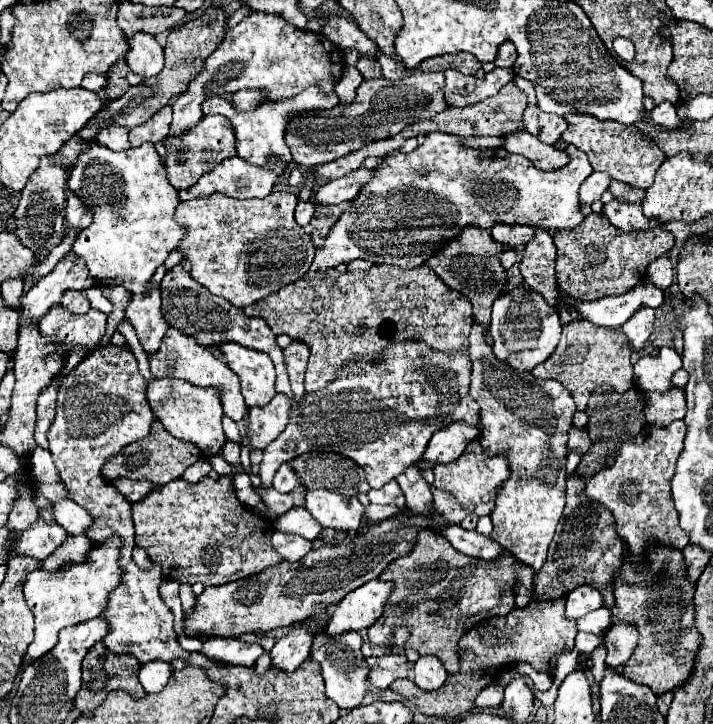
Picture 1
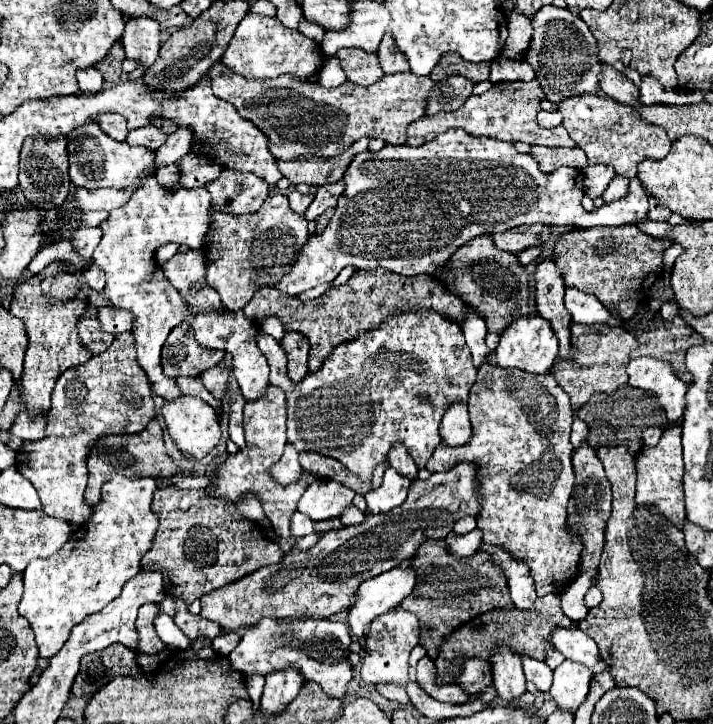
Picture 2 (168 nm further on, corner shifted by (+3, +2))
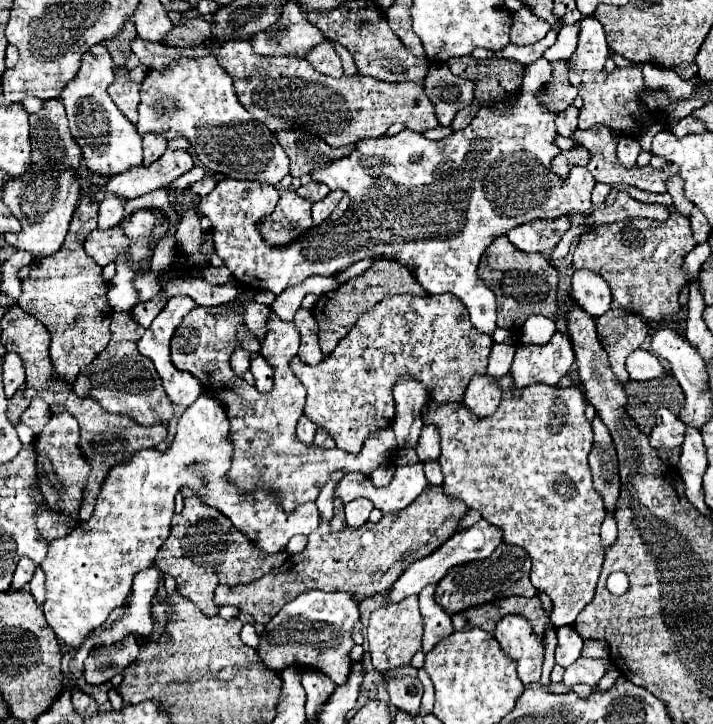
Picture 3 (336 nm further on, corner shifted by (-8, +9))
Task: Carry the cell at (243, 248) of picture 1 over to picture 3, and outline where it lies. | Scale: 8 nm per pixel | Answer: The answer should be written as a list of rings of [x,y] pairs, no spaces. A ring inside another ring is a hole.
[[[288,188],[280,194],[280,202],[274,212],[258,222],[258,232],[268,246],[288,246],[314,224],[310,210],[312,202],[296,196],[296,192]]]

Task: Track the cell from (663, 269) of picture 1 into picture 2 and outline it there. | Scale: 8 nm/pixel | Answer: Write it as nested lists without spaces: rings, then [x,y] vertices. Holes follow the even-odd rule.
[[[677,243],[671,245],[671,247],[663,253],[663,267],[665,267],[665,269],[671,269],[673,263],[675,263],[675,259],[677,259],[681,253],[683,253],[683,247],[681,247],[681,245],[677,245]]]

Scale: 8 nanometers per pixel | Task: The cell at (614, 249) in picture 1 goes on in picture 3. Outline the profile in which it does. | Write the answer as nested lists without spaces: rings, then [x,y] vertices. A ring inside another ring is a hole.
[[[678,212],[670,214],[666,222],[632,218],[582,234],[572,256],[572,266],[600,274],[608,282],[612,298],[620,308],[644,320],[660,320],[680,310],[678,292],[686,284],[680,266],[694,246],[690,220]]]

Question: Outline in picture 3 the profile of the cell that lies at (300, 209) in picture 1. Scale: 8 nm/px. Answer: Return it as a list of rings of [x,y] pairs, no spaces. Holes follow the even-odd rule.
[[[310,182],[310,184],[304,184],[296,190],[296,194],[300,198],[306,198],[310,202],[320,202],[322,198],[326,198],[328,192],[330,192],[330,188],[326,184],[320,184],[320,182]]]

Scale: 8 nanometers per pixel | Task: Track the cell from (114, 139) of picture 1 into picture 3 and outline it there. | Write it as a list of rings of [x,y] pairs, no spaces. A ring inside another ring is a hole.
[[[116,68],[116,80],[110,84],[108,94],[114,100],[114,104],[118,106],[118,110],[132,122],[136,124],[138,120],[138,92],[140,92],[140,84],[134,84],[126,78],[128,68]]]

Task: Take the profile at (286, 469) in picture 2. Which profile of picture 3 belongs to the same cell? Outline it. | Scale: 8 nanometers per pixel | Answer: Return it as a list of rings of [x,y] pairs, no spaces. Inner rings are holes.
[[[302,416],[300,420],[298,420],[298,428],[296,428],[296,434],[298,434],[298,440],[302,442],[302,444],[312,444],[312,440],[314,440],[314,434],[316,434],[316,424],[312,424],[306,416]]]

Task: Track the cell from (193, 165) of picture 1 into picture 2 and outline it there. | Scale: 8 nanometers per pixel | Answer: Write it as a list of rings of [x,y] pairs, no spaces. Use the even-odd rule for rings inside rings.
[[[187,153],[179,161],[179,167],[181,167],[181,187],[185,189],[205,187],[207,183],[217,179],[217,175],[221,175],[221,165],[213,161],[209,163],[209,159],[197,153]]]

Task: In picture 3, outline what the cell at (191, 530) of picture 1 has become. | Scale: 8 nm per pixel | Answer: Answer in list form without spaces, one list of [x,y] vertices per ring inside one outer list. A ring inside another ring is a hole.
[[[198,494],[184,498],[184,508],[172,518],[172,534],[160,546],[154,564],[164,572],[174,576],[178,594],[190,598],[204,614],[216,616],[218,606],[214,604],[214,590],[218,584],[248,584],[272,568],[278,568],[288,558],[286,550],[282,552],[262,552],[252,540],[242,534],[220,510],[206,506]]]

